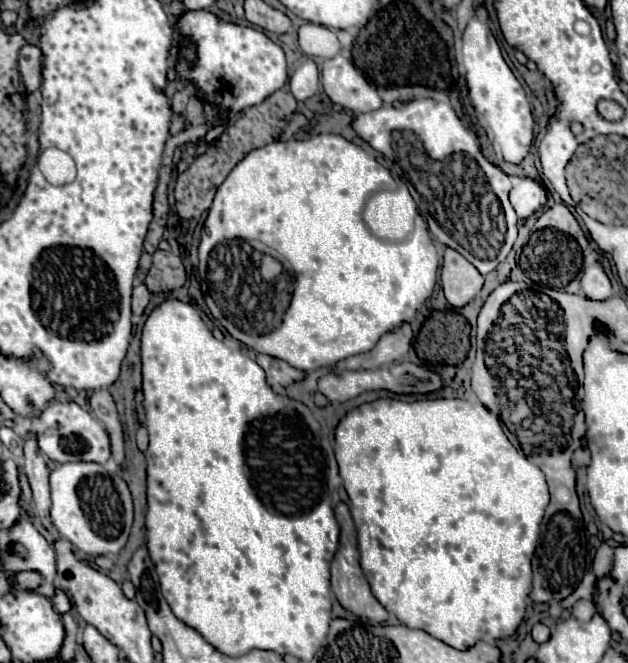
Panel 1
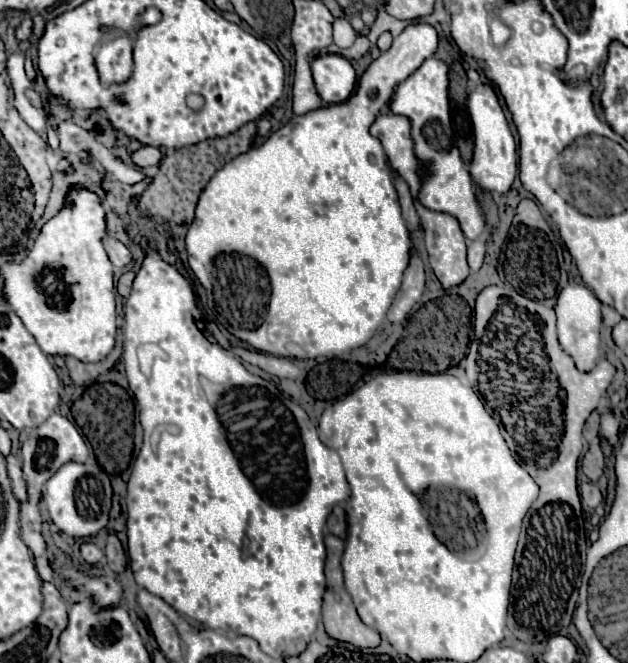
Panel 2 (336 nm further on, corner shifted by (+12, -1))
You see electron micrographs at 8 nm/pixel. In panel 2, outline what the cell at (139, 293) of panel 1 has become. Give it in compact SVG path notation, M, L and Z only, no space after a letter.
M104 236L102 242L104 242L104 248L106 248L106 252L108 252L110 262L112 262L116 268L124 268L124 266L132 260L130 250L128 250L120 240L110 238L110 236Z

